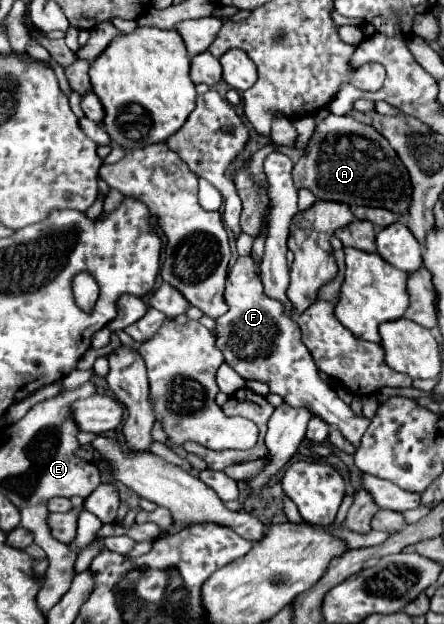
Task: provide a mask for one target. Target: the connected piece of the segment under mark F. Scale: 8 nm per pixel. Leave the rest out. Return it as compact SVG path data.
M239 256L235 266L229 270L223 298L229 310L215 320L215 344L223 352L225 364L245 380L265 382L273 394L283 398L285 404L309 410L313 416L319 416L329 426L337 428L353 446L359 446L369 420L357 418L351 408L339 400L335 390L319 378L313 356L301 342L301 328L285 312L283 302L265 294L259 264L251 256Z

